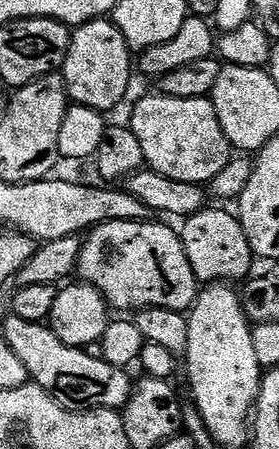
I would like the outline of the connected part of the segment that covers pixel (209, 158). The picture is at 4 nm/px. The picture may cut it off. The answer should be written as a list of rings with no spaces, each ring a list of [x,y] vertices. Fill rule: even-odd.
[[[164,95],[145,97],[133,109],[131,127],[143,147],[148,168],[179,183],[204,186],[215,179],[231,160],[231,146],[209,97],[175,99]]]

